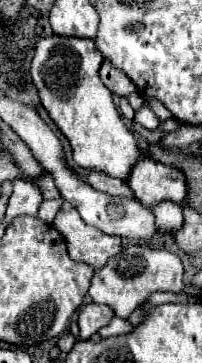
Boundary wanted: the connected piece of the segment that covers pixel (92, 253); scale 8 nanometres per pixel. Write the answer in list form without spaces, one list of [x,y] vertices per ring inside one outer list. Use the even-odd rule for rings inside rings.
[[[68,202],[62,204],[52,226],[64,236],[70,258],[84,262],[94,270],[104,268],[108,258],[120,252],[120,236],[108,236],[98,228],[88,226]]]

